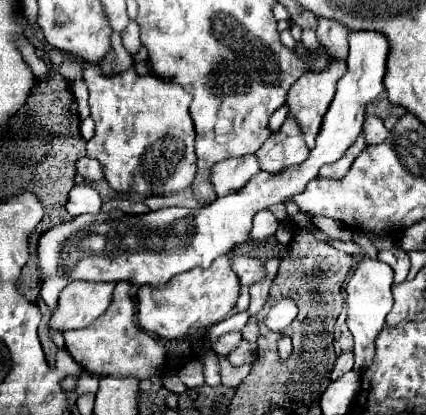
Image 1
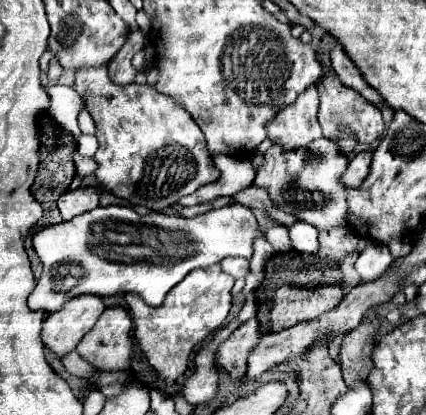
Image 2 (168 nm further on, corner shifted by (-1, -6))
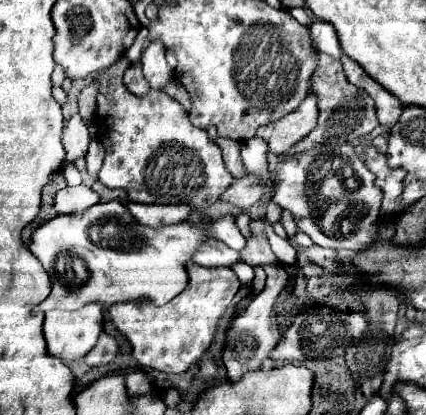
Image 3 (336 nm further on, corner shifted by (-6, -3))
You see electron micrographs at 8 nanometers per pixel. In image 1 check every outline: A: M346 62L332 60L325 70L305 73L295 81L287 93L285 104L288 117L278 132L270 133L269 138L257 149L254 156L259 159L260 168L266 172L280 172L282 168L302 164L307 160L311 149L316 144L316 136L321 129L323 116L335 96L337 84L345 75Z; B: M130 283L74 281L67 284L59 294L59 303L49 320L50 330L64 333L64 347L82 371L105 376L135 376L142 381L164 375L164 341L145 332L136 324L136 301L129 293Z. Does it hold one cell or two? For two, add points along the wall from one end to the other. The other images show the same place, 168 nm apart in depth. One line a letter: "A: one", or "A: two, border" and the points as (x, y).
A: two, border (288, 117), (292, 117), (298, 123), (298, 128), (310, 149)
B: two, border (116, 283), (112, 289), (110, 304), (101, 315), (84, 327), (63, 332)

